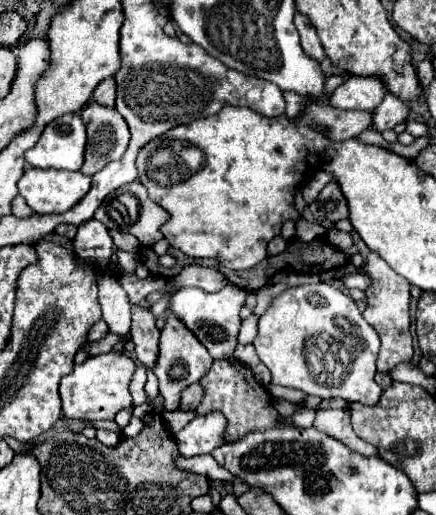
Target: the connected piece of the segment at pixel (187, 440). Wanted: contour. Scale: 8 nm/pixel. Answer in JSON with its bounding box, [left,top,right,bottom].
[177,412,227,456]

